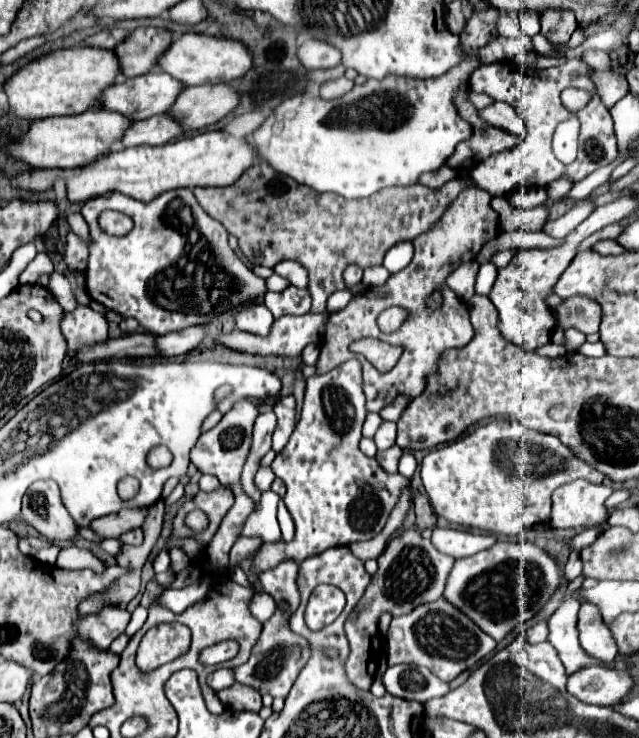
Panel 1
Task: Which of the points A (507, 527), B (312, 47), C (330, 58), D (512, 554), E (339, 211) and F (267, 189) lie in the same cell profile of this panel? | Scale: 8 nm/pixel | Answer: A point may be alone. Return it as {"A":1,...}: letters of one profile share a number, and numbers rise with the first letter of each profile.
{"A":1,"B":2,"C":2,"D":3,"E":4,"F":4}

